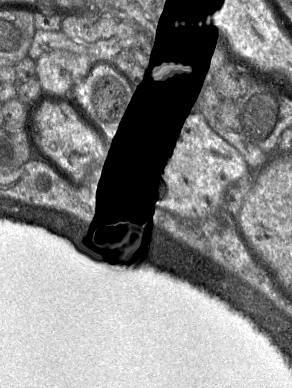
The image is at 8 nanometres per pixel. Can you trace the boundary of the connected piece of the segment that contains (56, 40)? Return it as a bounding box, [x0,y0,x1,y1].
[28,30,88,61]

